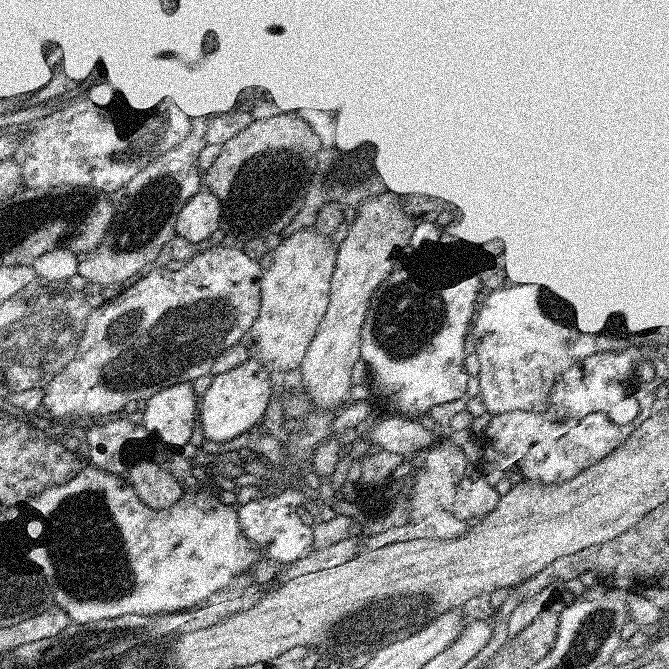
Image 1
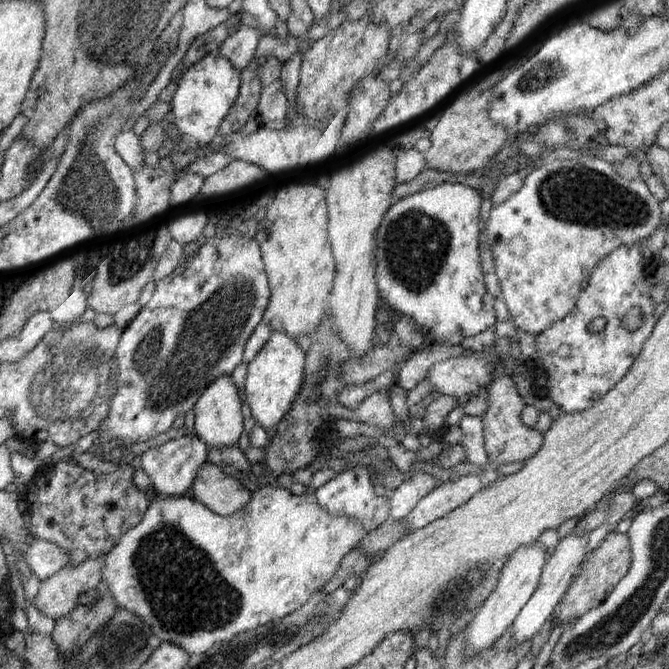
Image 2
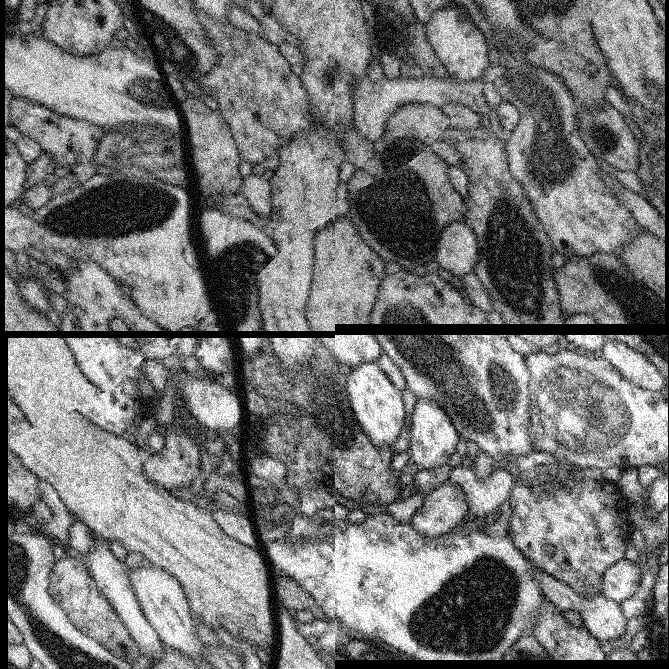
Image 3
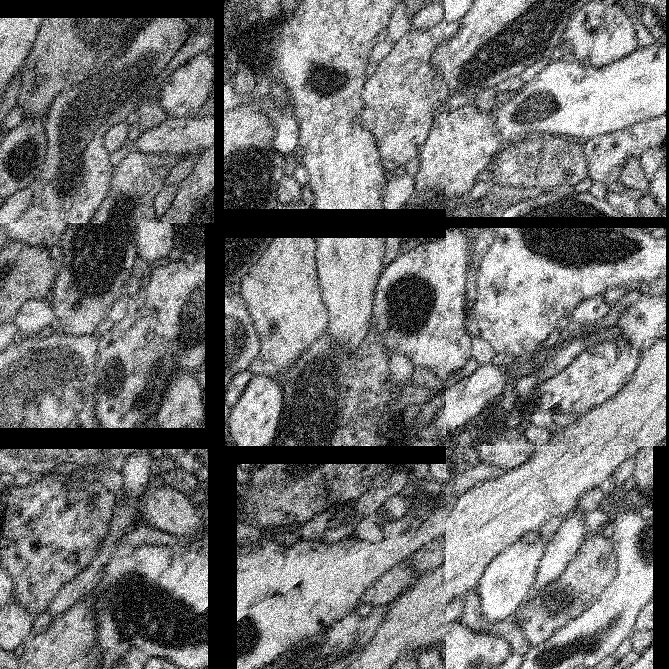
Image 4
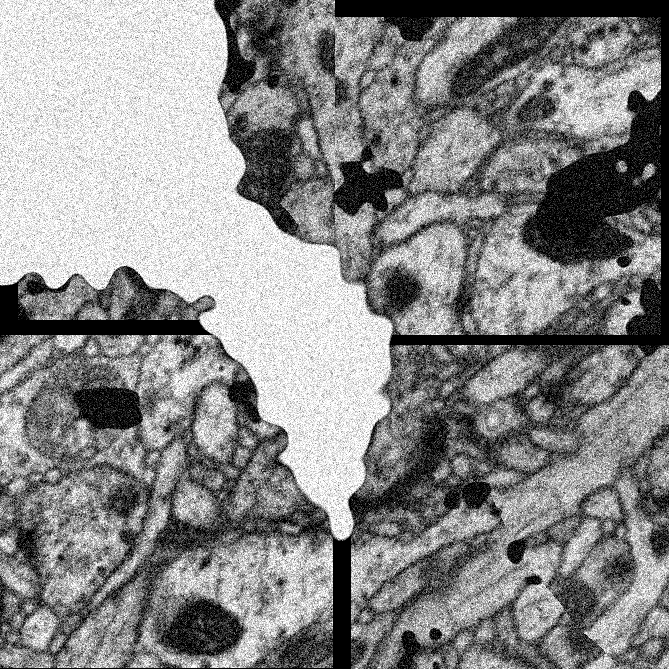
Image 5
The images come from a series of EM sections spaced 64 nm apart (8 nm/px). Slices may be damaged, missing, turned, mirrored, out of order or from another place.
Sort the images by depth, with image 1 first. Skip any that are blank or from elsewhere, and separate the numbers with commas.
1, 2, 3, 4, 5

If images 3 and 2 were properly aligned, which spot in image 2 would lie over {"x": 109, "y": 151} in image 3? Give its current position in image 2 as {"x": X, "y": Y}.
{"x": 590, "y": 134}

